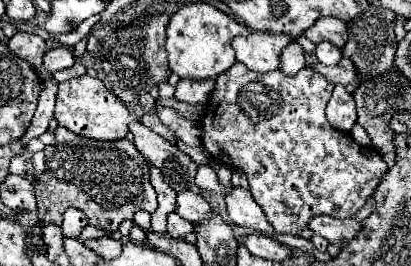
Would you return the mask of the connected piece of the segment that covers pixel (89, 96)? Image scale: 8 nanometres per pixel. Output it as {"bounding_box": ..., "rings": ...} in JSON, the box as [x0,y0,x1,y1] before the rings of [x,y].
{"bounding_box":[54,75,136,141],"rings":[[[82,75],[58,85],[54,119],[58,121],[60,127],[66,127],[72,133],[96,141],[122,139],[128,133],[128,125],[136,121],[136,117],[126,109],[126,105],[112,91],[108,91],[98,77],[90,77],[90,75]]]}

